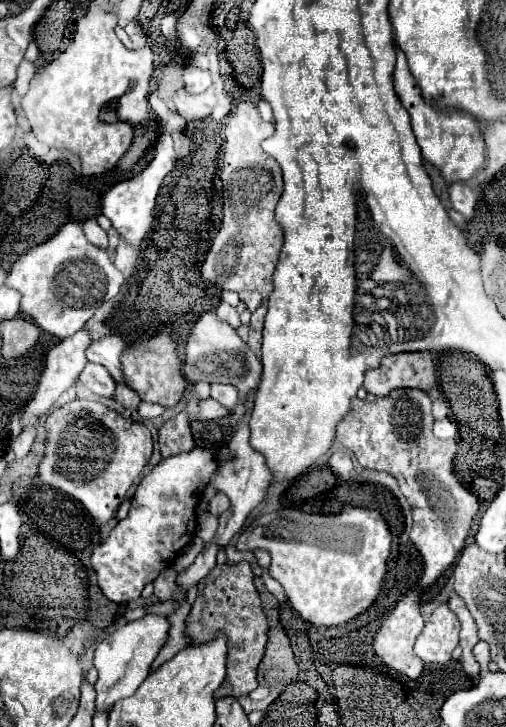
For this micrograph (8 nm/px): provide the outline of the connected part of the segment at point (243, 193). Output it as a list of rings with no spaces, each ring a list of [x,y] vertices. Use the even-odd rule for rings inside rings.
[[[260,89],[260,101],[256,105],[237,105],[231,117],[226,119],[224,128],[224,143],[222,143],[220,179],[224,185],[224,209],[220,217],[220,231],[216,233],[216,241],[212,241],[210,253],[206,255],[206,263],[202,267],[202,275],[206,283],[212,283],[220,289],[230,289],[240,295],[240,301],[246,305],[250,313],[254,313],[264,301],[268,301],[272,293],[272,275],[278,261],[278,253],[282,249],[282,229],[274,221],[274,209],[282,195],[282,171],[280,165],[264,153],[260,143],[270,143],[272,135],[276,131],[276,119],[272,111],[272,105],[262,97]]]

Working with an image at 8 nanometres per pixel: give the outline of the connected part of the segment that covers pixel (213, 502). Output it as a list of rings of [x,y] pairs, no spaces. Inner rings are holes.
[[[216,493],[216,495],[214,495],[214,499],[210,499],[208,511],[210,511],[214,517],[218,517],[218,515],[222,515],[224,511],[228,511],[228,507],[230,507],[228,497],[226,497],[224,493]]]

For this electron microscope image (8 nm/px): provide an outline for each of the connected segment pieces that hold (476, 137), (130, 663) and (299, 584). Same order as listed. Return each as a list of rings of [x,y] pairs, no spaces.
[[[396,49],[396,57],[398,57],[398,61],[396,61],[396,69],[394,69],[394,87],[396,87],[396,93],[402,101],[402,105],[406,107],[406,111],[412,117],[412,129],[414,129],[414,135],[422,149],[422,157],[440,169],[442,177],[448,185],[474,177],[486,161],[486,143],[482,139],[478,121],[474,121],[474,117],[468,113],[436,111],[432,105],[426,105],[422,99],[422,93],[420,93],[420,87],[416,85],[416,79],[412,77],[406,57],[400,49]]]
[[[146,615],[138,621],[130,621],[124,627],[110,633],[94,653],[94,667],[98,669],[98,685],[96,685],[96,709],[112,709],[118,699],[134,695],[138,685],[148,677],[150,665],[156,659],[158,651],[164,647],[170,631],[170,621],[164,615]]]
[[[346,509],[340,515],[306,515],[300,511],[280,511],[274,515],[274,535],[264,525],[248,527],[240,533],[236,547],[242,551],[264,549],[272,561],[268,573],[284,587],[290,605],[312,625],[338,627],[364,613],[380,593],[382,579],[386,575],[386,559],[390,555],[392,535],[378,511],[368,509]]]

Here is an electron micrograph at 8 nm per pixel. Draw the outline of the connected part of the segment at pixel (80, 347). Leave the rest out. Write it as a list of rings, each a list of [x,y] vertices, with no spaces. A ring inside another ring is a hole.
[[[82,327],[78,333],[74,333],[72,337],[66,337],[64,341],[60,341],[54,349],[50,349],[48,351],[48,359],[46,359],[46,369],[44,369],[44,373],[42,373],[42,377],[40,377],[40,385],[38,385],[38,391],[36,391],[36,395],[34,395],[34,399],[28,403],[28,407],[26,407],[26,413],[22,415],[22,419],[20,419],[20,423],[22,423],[22,429],[28,429],[28,427],[34,427],[48,411],[52,411],[52,407],[54,407],[54,401],[68,389],[68,387],[72,387],[74,383],[76,383],[76,379],[78,379],[78,373],[84,369],[84,365],[86,365],[86,347],[88,347],[88,343],[92,341],[92,337],[90,337],[90,331],[86,329],[86,327]]]

